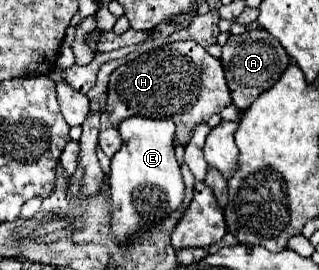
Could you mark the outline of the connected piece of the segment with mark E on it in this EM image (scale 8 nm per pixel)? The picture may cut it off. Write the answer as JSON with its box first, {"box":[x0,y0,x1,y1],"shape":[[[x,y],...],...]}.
{"box":[109,117,185,251],"shape":[[[129,117],[119,125],[123,137],[121,149],[111,159],[109,193],[111,193],[111,235],[121,251],[131,241],[149,231],[155,223],[161,223],[167,215],[177,211],[185,197],[185,185],[181,169],[175,161],[173,133],[175,123],[171,119],[145,119]]]}

